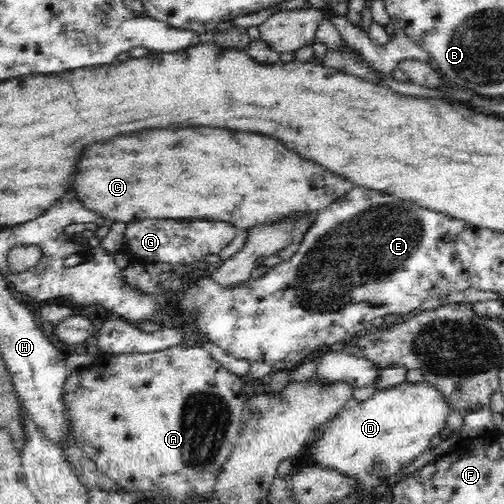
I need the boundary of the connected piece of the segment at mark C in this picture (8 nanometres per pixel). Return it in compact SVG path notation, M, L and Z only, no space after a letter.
M188 126L138 130L134 134L116 136L108 142L94 142L82 154L84 156L80 156L72 180L72 190L84 208L109 223L131 223L144 218L224 220L236 229L246 231L287 217L289 213L319 212L354 187L352 182L300 158L272 136L232 132L226 128Z

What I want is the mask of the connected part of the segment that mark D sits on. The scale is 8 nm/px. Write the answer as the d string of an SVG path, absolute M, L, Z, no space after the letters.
M404 381L392 388L376 389L370 398L359 402L352 410L342 411L342 414L332 417L327 423L328 426L324 428L322 438L316 440L316 444L308 450L308 456L314 464L339 472L345 478L353 479L361 490L370 491L373 487L385 483L389 476L402 470L429 448L430 441L446 428L445 422L451 415L454 415L454 412L442 393L426 381L418 383Z

